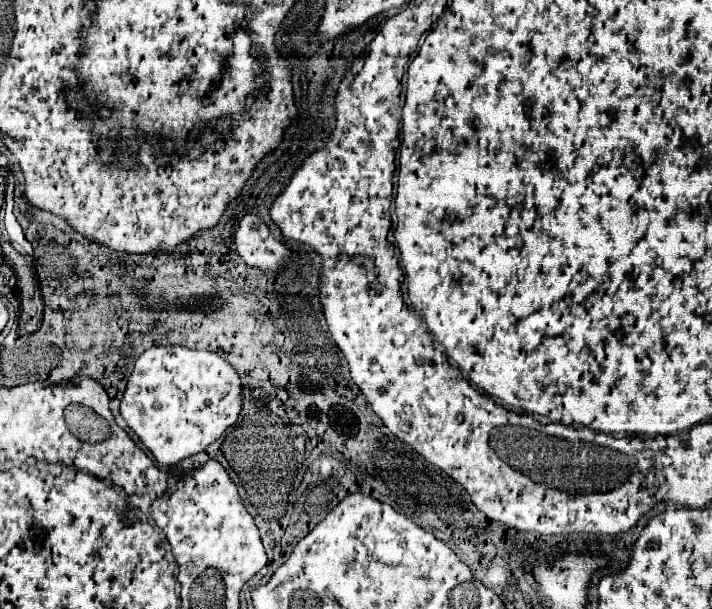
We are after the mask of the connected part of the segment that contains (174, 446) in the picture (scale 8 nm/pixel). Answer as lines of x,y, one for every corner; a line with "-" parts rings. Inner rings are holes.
181,345
151,347
135,363
121,399
121,415
161,465
175,465
189,455
205,451
207,445
217,441
225,429
237,421
241,411
241,387
237,371
217,353
193,351

